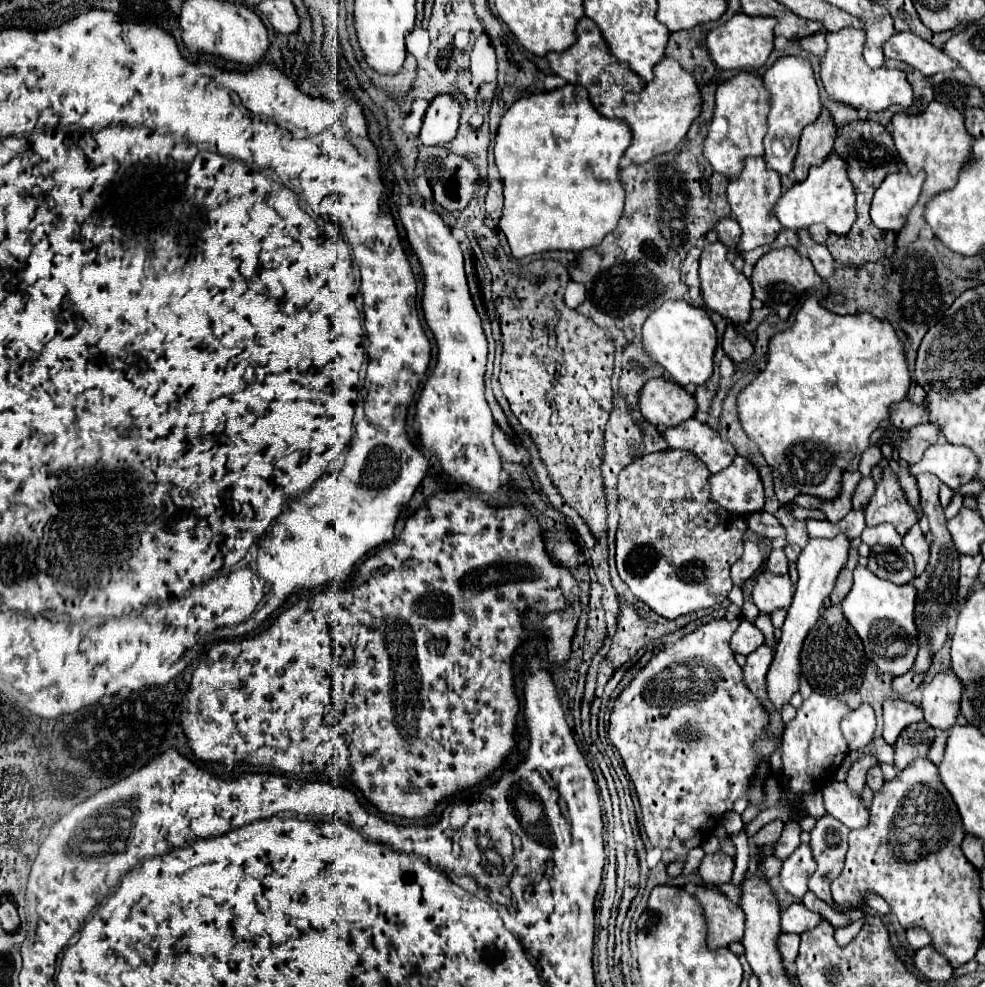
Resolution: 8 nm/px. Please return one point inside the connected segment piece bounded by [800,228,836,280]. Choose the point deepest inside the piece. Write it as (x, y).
(822, 259)

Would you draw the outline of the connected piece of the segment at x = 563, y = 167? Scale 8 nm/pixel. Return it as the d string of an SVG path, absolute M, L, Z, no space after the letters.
M564 84L562 88L556 88L552 92L540 92L540 94L532 94L532 96L524 96L520 100L516 100L508 112L502 116L500 120L500 128L496 134L496 144L494 144L494 158L496 158L496 166L500 170L500 178L502 178L502 186L504 186L504 210L500 216L500 230L506 234L512 256L514 258L526 258L530 254L538 254L538 252L548 252L548 250L568 250L568 252L580 252L592 246L598 246L604 236L608 232L612 232L622 216L622 206L624 206L624 190L622 184L618 180L618 162L624 154L624 150L630 146L632 134L630 128L626 126L626 122L622 120L610 120L604 118L596 112L596 108L590 104L588 100L588 92L584 86L576 86L576 84Z

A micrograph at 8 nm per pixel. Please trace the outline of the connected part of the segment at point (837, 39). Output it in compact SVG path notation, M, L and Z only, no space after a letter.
M842 30L826 34L828 50L820 62L820 80L834 102L842 102L856 110L868 110L868 112L880 112L886 110L892 104L910 106L912 104L912 88L906 80L906 74L902 70L888 70L878 68L872 70L862 60L862 46L864 46L866 34L862 30Z

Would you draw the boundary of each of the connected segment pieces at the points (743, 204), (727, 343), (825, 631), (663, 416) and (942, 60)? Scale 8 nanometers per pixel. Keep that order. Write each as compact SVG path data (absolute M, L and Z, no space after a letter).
M746 158L744 160L744 170L740 172L738 178L730 180L726 194L728 194L732 214L742 228L742 236L740 236L740 242L738 242L738 252L754 250L756 246L764 246L764 244L774 242L774 238L778 236L778 232L782 228L778 224L778 218L772 212L772 204L782 194L780 174L774 172L772 168L768 168L764 158Z
M732 324L726 326L724 338L722 338L722 348L724 348L726 356L732 358L732 362L736 362L736 364L746 360L746 358L750 358L752 352L754 352L752 344Z
M840 606L826 608L816 626L808 632L800 652L800 666L802 676L818 694L846 702L852 694L858 692L864 678L864 670L868 666L868 658L864 654L858 634L854 632L854 628L850 628L850 624L846 624Z
M666 378L648 380L640 390L638 406L642 416L658 428L678 426L696 412L694 396Z
M896 32L892 38L888 38L884 44L884 56L906 62L924 76L934 76L958 66L958 62L946 56L940 48L932 46L920 36L912 36L912 32Z

